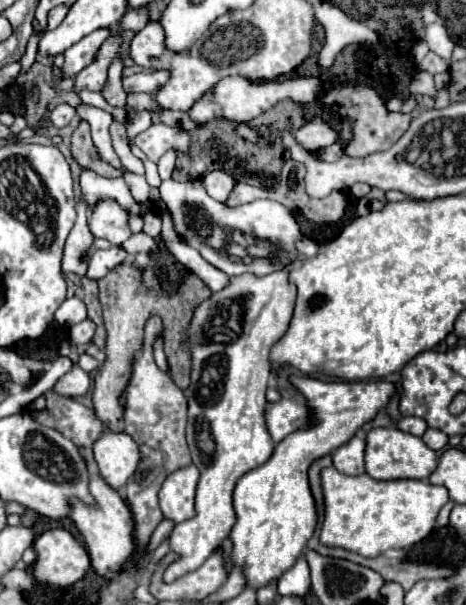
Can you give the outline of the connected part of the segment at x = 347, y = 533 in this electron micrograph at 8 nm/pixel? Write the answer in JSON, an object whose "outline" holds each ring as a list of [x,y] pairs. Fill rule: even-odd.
{"outline":[[[335,467],[321,471],[325,493],[325,519],[321,527],[321,543],[343,547],[363,557],[379,557],[389,549],[403,549],[423,541],[435,527],[441,507],[449,501],[449,491],[431,485],[425,479],[377,481],[363,475],[345,475]]]}

